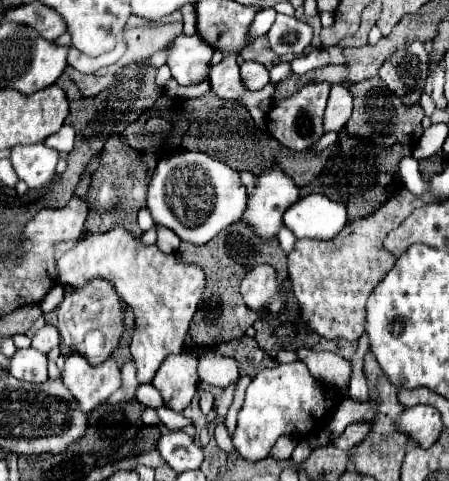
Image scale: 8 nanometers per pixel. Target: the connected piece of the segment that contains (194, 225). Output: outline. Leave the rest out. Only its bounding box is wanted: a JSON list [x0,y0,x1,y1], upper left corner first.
[148,150,246,246]

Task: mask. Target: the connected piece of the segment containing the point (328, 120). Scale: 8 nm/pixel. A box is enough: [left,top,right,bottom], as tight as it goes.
[324,84,352,132]

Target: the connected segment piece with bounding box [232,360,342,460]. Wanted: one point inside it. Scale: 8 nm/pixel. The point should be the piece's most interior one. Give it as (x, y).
(286, 400)

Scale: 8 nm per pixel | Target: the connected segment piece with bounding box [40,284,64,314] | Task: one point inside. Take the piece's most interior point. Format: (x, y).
(54, 297)

